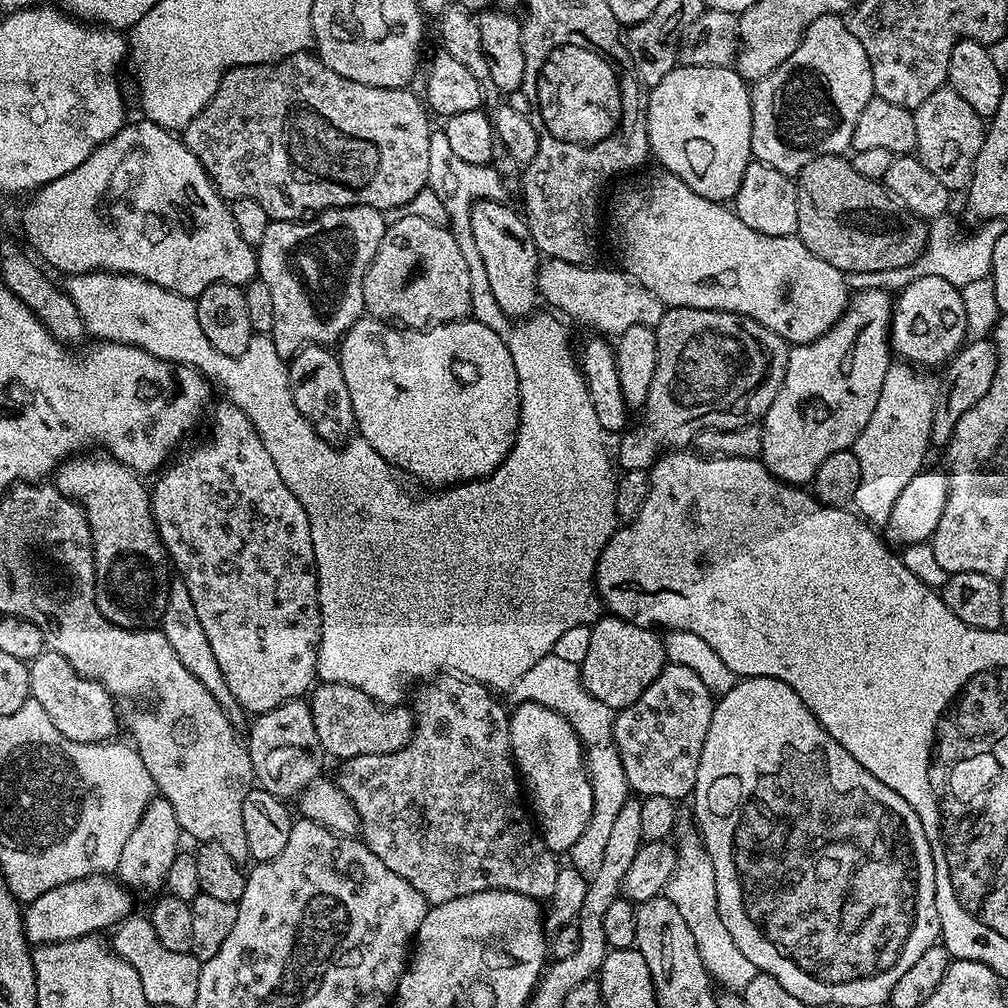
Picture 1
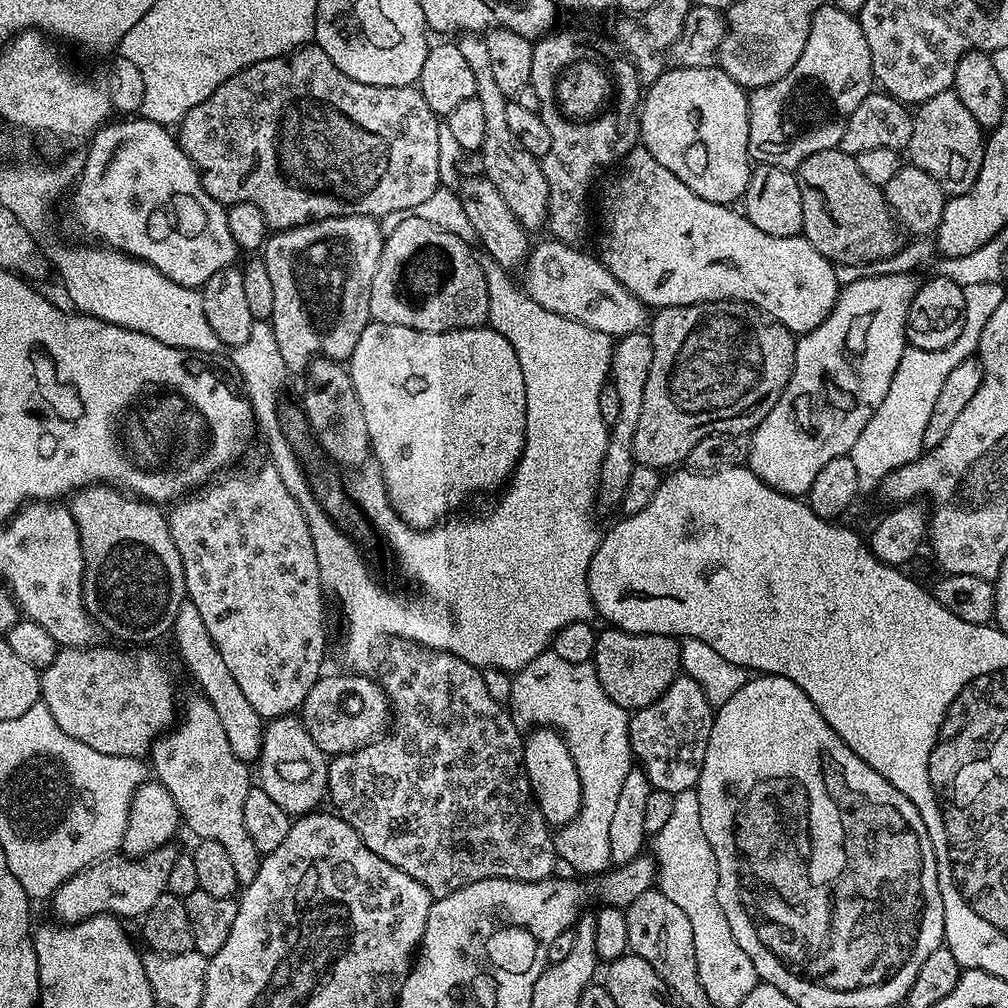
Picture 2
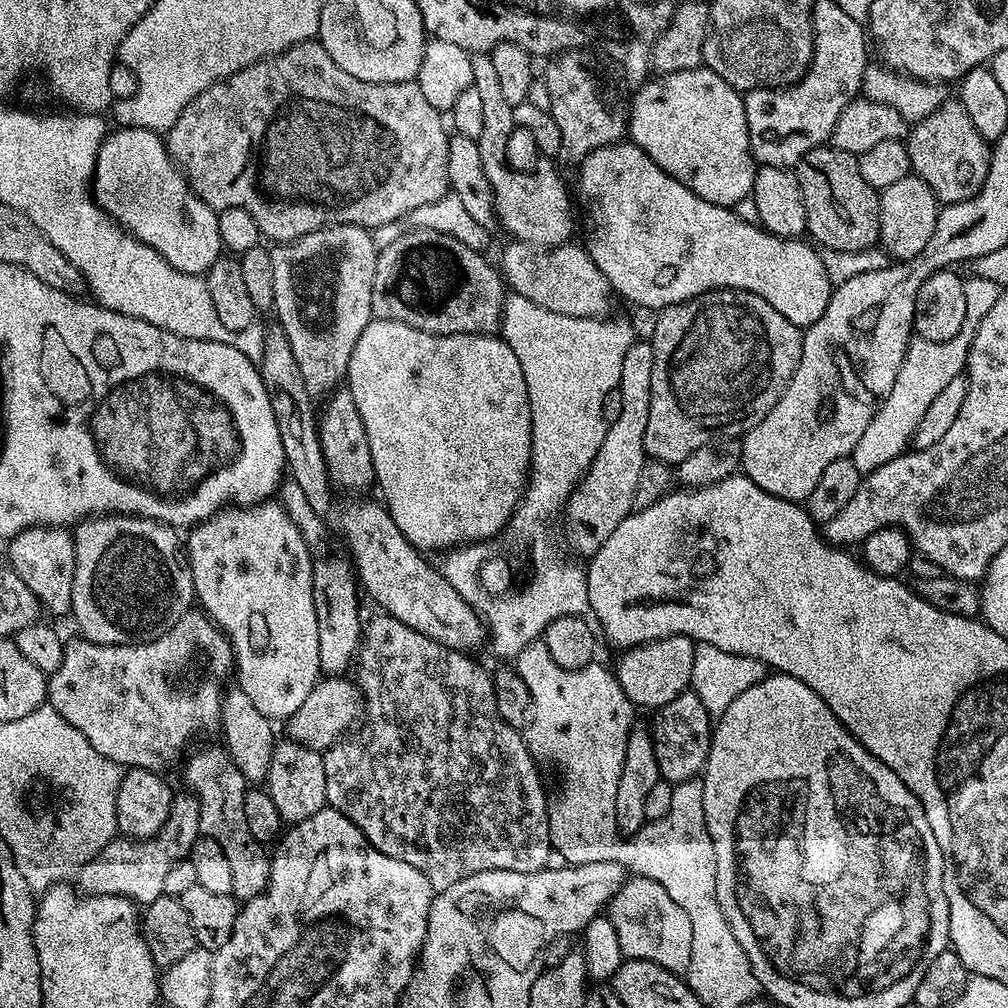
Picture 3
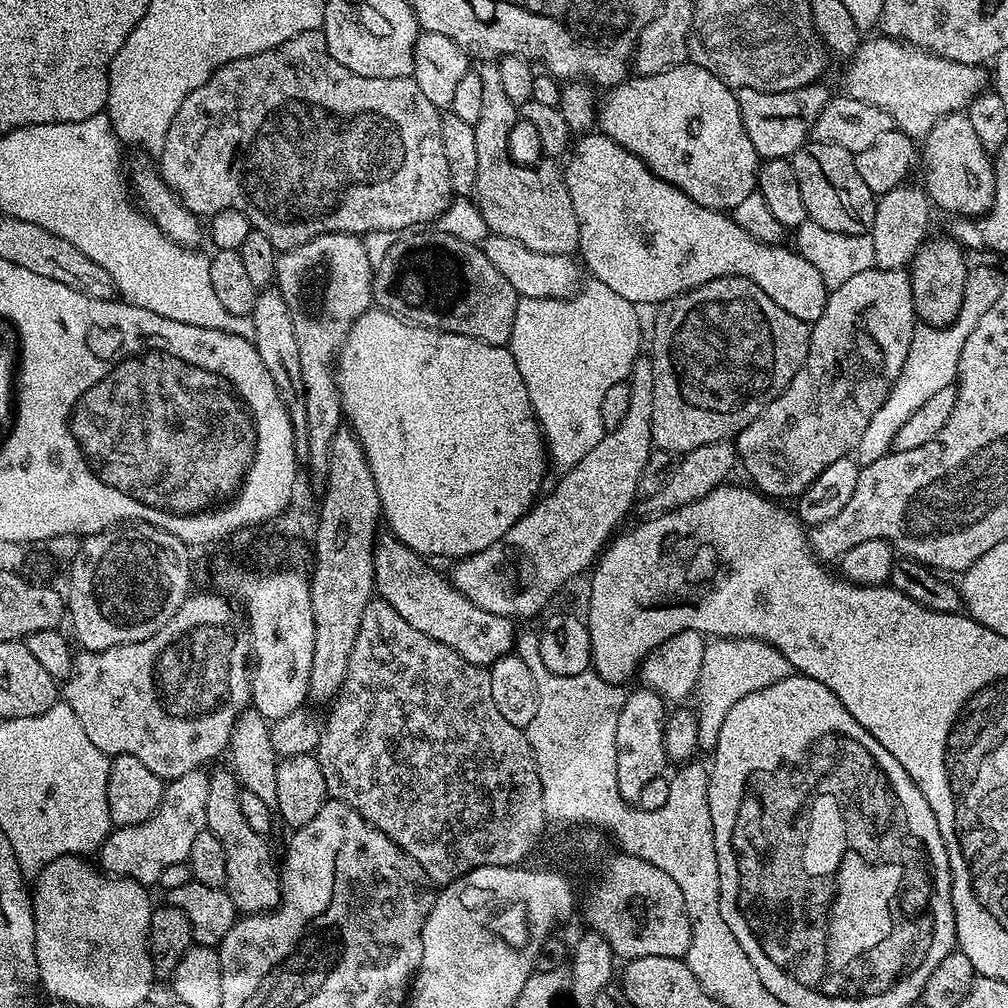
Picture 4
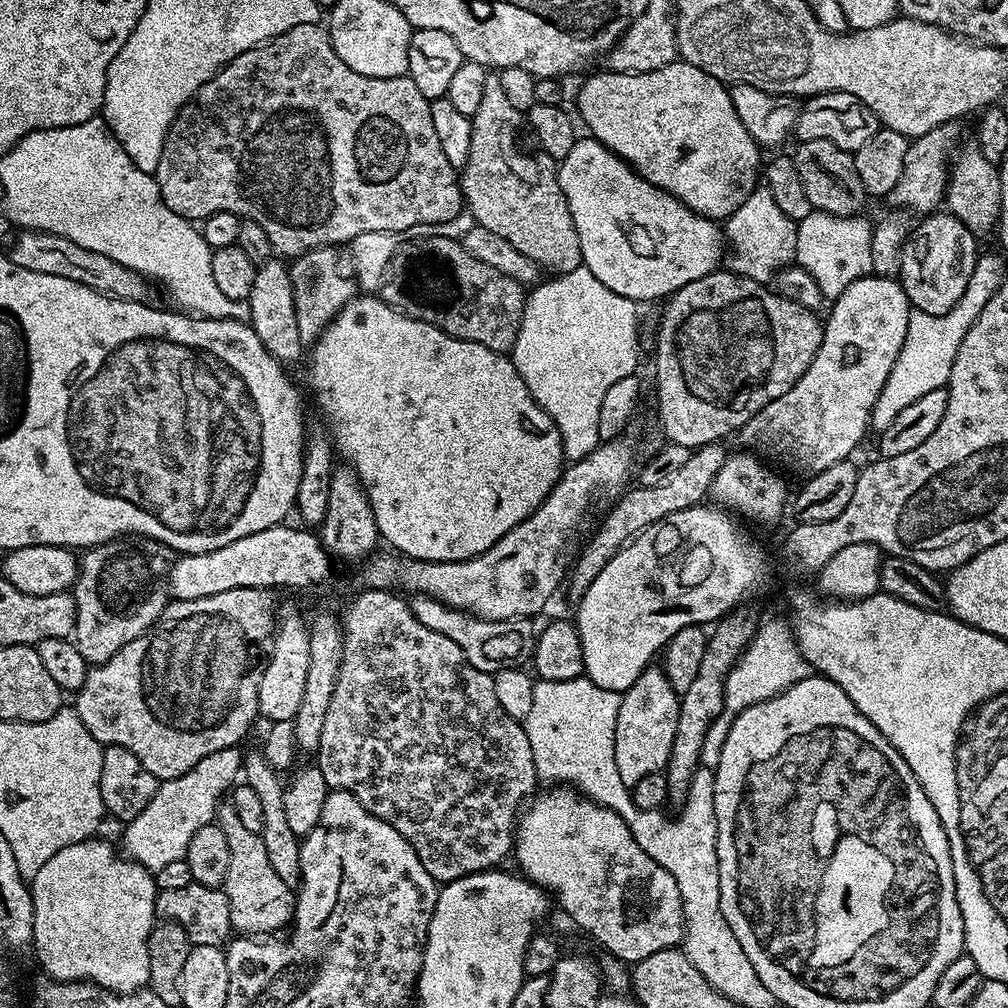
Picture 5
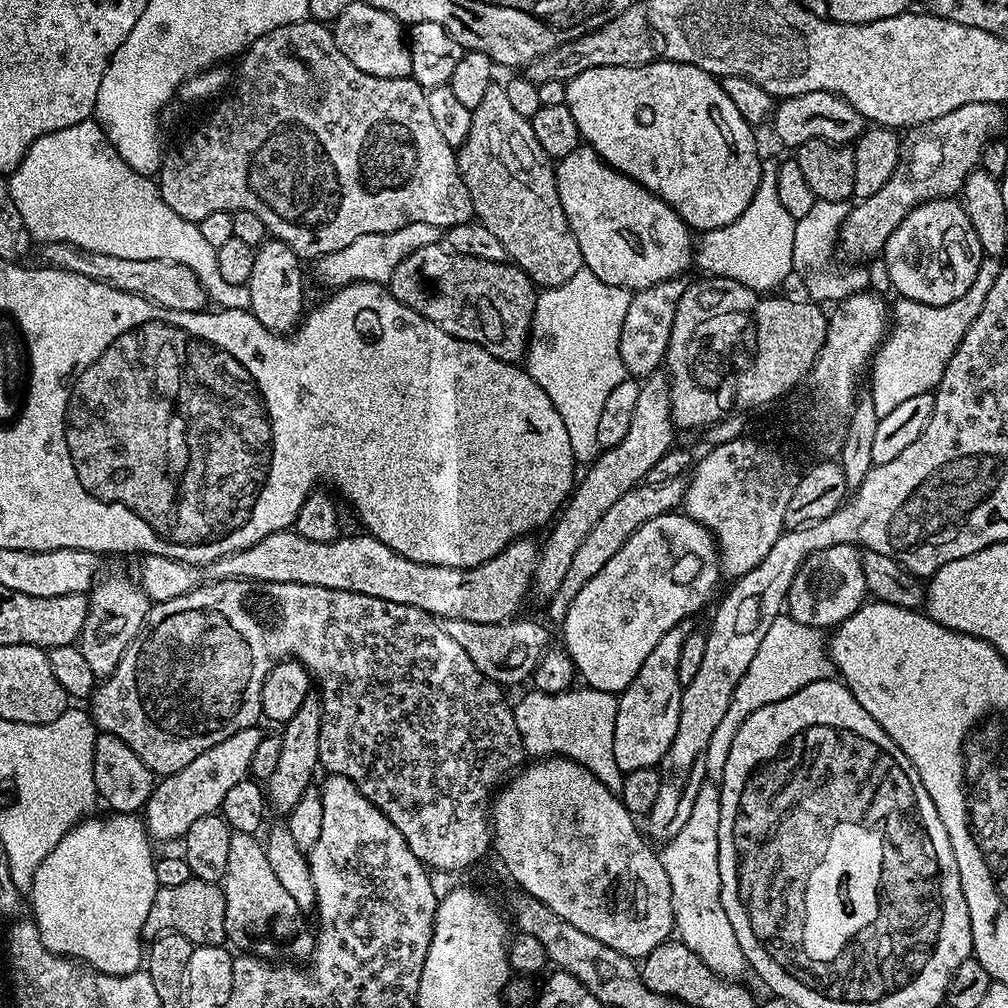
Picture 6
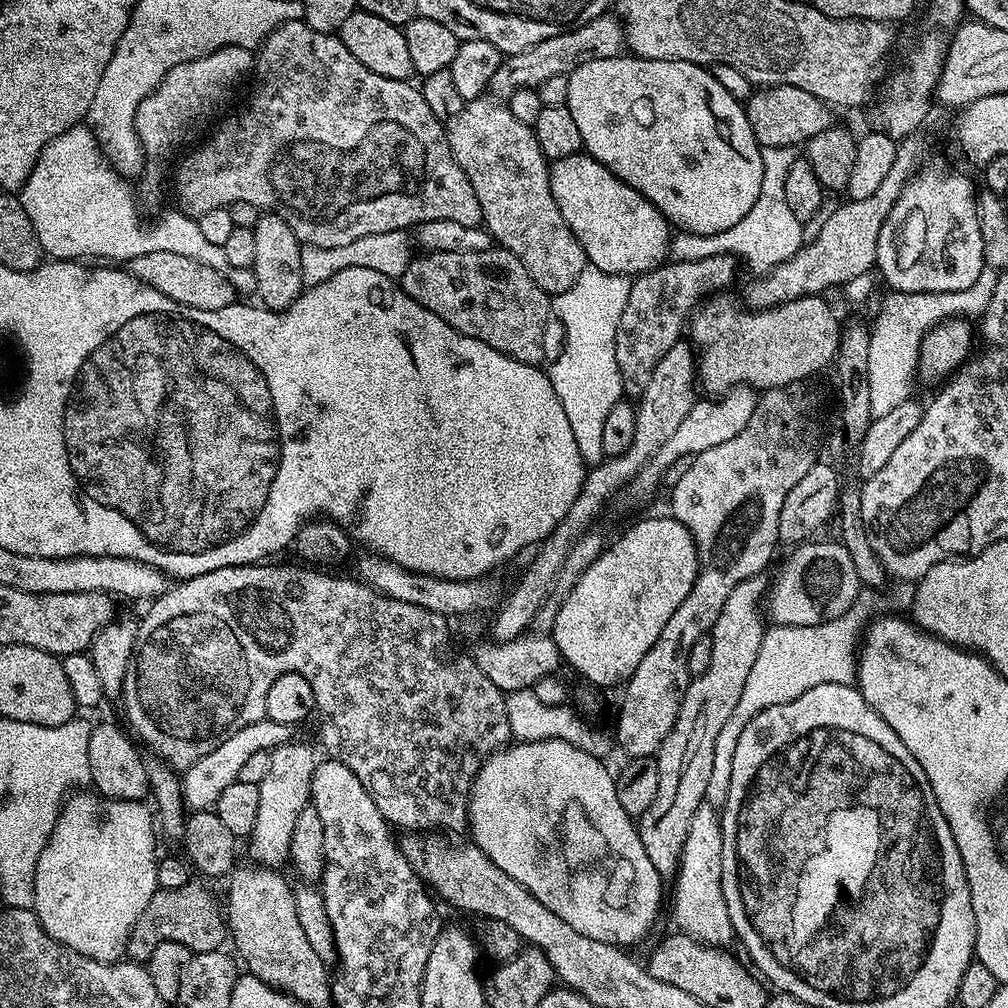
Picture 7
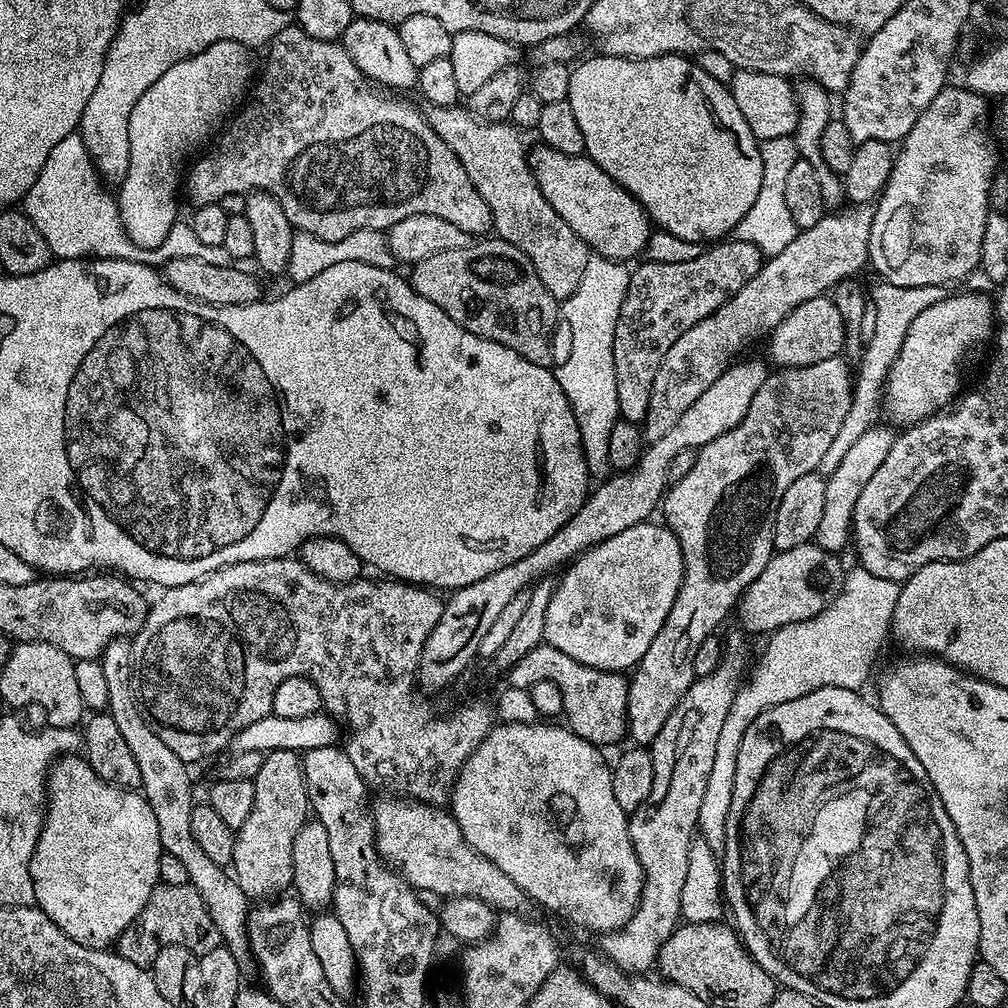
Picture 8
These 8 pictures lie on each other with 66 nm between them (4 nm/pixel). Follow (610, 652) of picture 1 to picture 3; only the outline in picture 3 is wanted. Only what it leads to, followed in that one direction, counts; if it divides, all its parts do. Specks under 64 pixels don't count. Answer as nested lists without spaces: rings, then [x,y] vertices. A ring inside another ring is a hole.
[[[671,636],[629,648],[623,653],[624,661],[614,668],[615,680],[637,709],[655,710],[666,706],[666,702],[674,702],[678,694],[689,691],[694,674],[696,646],[697,641],[691,640],[689,636]]]

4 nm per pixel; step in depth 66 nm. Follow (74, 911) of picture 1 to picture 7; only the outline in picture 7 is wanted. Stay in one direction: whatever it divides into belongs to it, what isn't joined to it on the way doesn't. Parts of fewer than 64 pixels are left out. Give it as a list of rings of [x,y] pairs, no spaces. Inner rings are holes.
[[[267,718],[258,722],[250,722],[250,726],[242,726],[238,734],[230,734],[222,746],[214,746],[210,754],[198,758],[194,766],[183,769],[182,783],[184,785],[184,802],[192,810],[212,810],[218,802],[218,794],[226,790],[235,780],[240,779],[243,764],[254,754],[266,752],[280,744],[289,743],[293,739],[293,725],[274,722]]]

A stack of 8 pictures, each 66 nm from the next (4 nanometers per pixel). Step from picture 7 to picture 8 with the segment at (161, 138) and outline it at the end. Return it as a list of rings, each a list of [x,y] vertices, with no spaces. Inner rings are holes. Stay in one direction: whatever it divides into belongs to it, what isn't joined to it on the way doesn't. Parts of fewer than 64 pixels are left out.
[[[214,42],[214,46],[182,62],[174,62],[174,66],[138,98],[130,114],[128,131],[130,170],[118,186],[120,221],[137,249],[159,249],[166,234],[170,234],[178,222],[180,204],[176,195],[182,192],[180,163],[187,152],[199,153],[237,111],[254,80],[252,56],[253,49],[242,42]]]

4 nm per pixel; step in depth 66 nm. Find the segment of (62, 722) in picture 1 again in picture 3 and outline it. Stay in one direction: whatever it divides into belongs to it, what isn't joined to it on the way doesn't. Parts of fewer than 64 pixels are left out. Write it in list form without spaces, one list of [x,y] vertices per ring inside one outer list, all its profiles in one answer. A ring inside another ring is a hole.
[[[189,610],[185,612],[182,618],[178,618],[178,622],[174,622],[174,626],[170,626],[170,630],[166,630],[166,634],[153,640],[146,640],[143,644],[95,644],[83,638],[75,639],[69,639],[65,643],[62,666],[58,666],[58,670],[48,676],[47,703],[51,704],[54,710],[58,710],[58,714],[62,714],[62,718],[66,718],[66,722],[70,722],[70,726],[74,726],[74,730],[81,732],[86,738],[86,742],[90,742],[90,746],[94,746],[94,750],[98,750],[98,754],[102,754],[102,758],[110,758],[110,762],[121,765],[125,769],[145,768],[151,772],[163,773],[164,768],[170,767],[171,764],[179,765],[181,763],[182,757],[189,751],[188,743],[195,736],[204,736],[207,732],[212,731],[215,733],[219,729],[220,707],[224,697],[221,688],[218,688],[218,680],[226,679],[233,671],[234,653],[228,637],[224,635],[216,621],[204,615],[203,611]]]

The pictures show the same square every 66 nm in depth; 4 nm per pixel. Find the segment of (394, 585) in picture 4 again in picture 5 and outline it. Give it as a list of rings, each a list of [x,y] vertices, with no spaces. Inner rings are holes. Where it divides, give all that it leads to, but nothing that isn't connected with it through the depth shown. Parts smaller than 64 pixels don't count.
[[[419,594],[413,595],[410,603],[413,614],[424,626],[430,626],[430,630],[438,630],[438,634],[446,634],[446,638],[450,638],[450,642],[455,642],[458,650],[462,650],[462,654],[466,654],[470,666],[483,672],[495,674],[504,668],[523,665],[536,649],[538,632],[532,629],[533,621],[531,619],[483,620],[468,612],[459,612],[448,608],[434,598]]]

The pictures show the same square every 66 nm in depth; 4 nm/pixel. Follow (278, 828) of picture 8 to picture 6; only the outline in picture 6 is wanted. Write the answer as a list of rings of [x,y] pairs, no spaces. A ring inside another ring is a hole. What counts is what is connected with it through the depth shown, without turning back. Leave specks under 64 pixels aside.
[[[309,694],[306,702],[298,709],[294,718],[283,721],[282,754],[278,756],[278,766],[274,766],[274,774],[266,782],[266,799],[273,809],[277,808],[281,814],[291,812],[294,806],[298,806],[298,798],[306,794],[306,790],[313,787],[312,775],[318,772],[320,763],[320,727],[324,717],[324,706],[320,702],[319,695]]]

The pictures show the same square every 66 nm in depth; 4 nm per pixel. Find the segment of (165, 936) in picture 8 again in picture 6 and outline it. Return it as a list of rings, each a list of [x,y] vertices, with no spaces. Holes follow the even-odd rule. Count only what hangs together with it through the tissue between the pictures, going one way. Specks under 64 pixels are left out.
[[[195,878],[182,882],[182,886],[157,887],[150,914],[146,914],[144,936],[155,938],[164,935],[165,932],[182,934],[182,938],[189,940],[193,946],[223,945],[226,940],[226,898],[223,887]]]

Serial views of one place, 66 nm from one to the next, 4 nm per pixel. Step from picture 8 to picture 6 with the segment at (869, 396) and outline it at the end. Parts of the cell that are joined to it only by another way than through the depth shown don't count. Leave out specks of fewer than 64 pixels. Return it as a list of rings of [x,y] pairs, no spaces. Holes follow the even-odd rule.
[[[984,256],[970,290],[946,306],[926,306],[922,302],[903,298],[891,305],[888,335],[876,351],[870,368],[870,391],[874,398],[874,410],[880,417],[890,414],[890,410],[895,410],[901,402],[933,391],[940,385],[946,362],[950,362],[966,330],[970,330],[974,318],[978,318],[978,310],[982,310],[982,302],[986,302],[986,294],[990,294],[994,287],[994,278],[998,278],[1001,267],[997,257]]]

